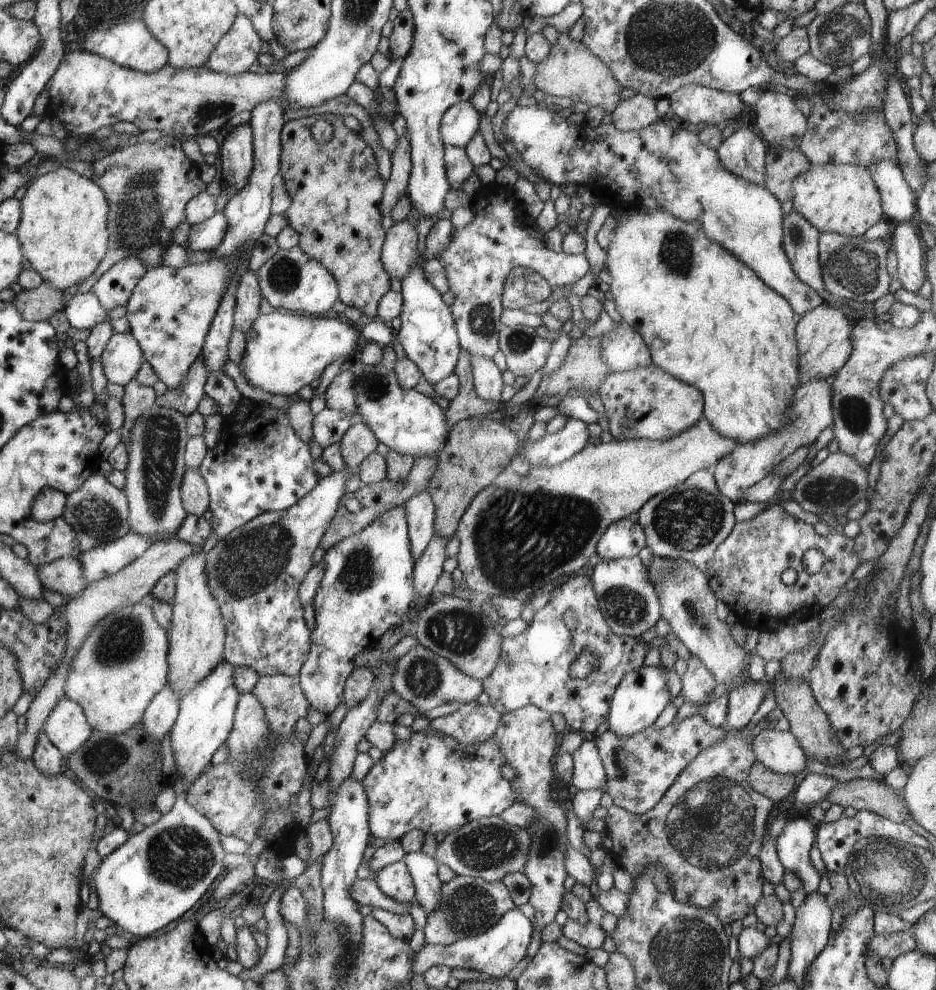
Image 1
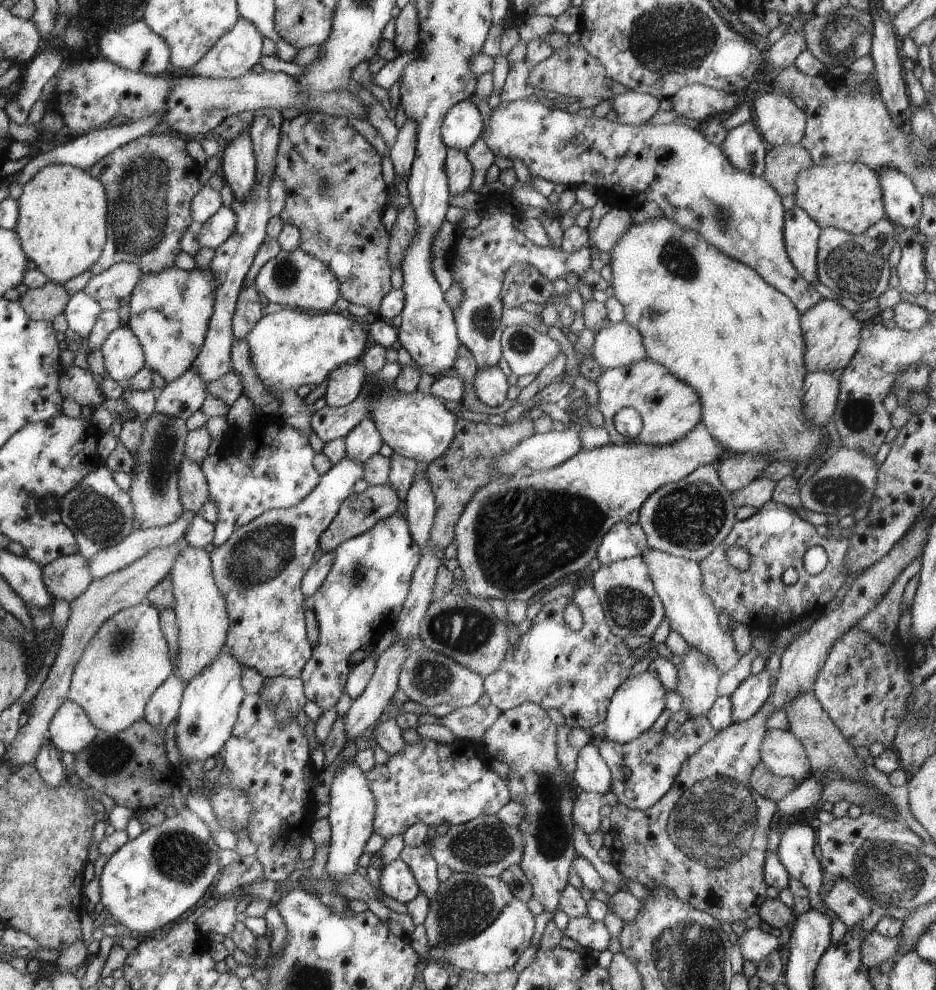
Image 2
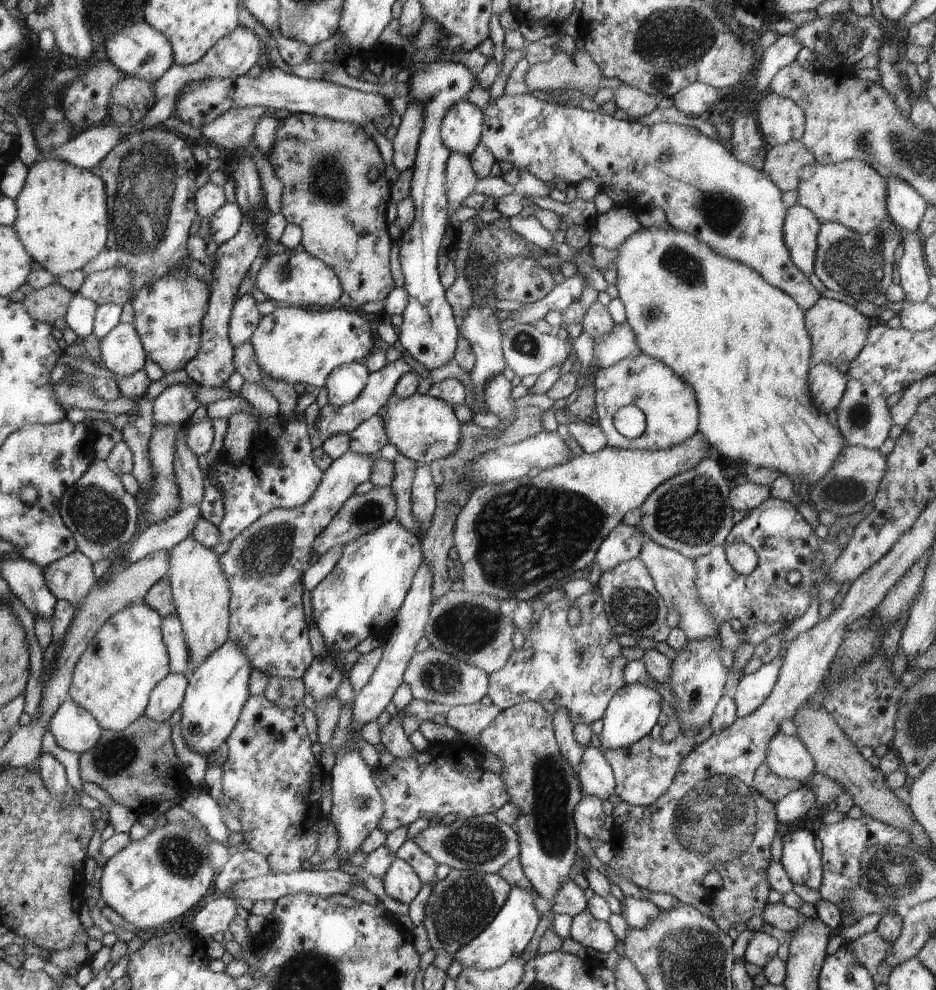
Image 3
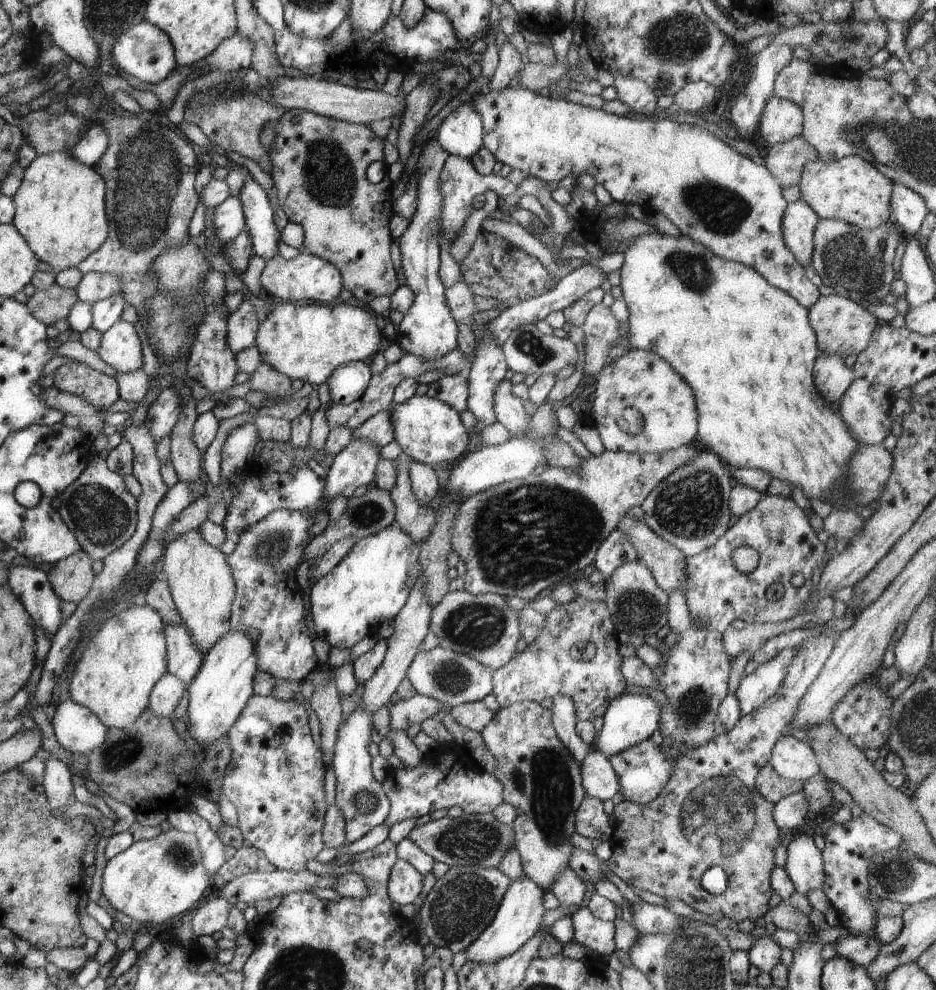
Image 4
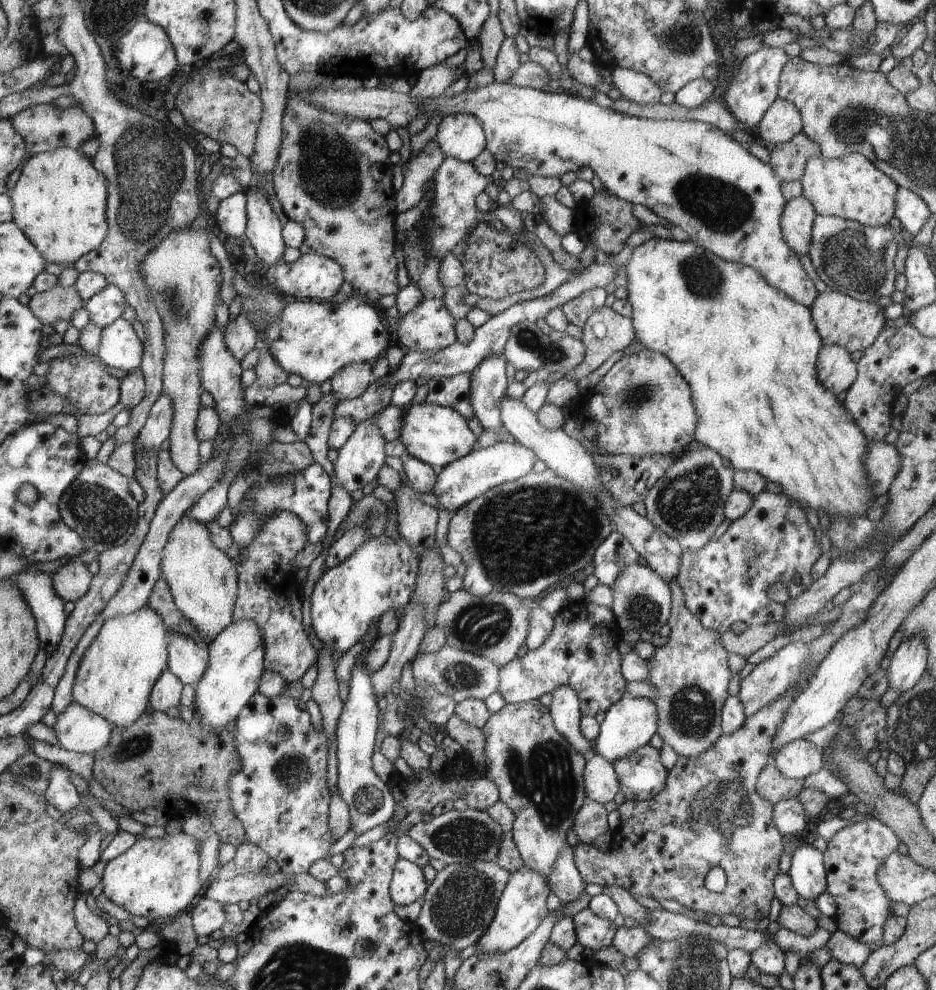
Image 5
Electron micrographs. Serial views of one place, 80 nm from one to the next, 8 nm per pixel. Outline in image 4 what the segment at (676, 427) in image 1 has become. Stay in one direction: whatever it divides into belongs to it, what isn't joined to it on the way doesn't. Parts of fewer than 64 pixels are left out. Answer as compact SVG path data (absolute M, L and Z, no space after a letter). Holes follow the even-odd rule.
M630 349L597 374L591 416L605 449L627 453L661 453L696 441L698 411L690 385L657 354ZM625 408L635 408L644 417L640 434L626 434L617 423Z

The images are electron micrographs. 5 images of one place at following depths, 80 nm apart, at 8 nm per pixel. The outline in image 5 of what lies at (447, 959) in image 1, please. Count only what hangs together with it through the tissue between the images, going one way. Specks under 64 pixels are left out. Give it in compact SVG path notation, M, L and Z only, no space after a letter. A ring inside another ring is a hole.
M525 865L513 872L497 902L495 915L486 932L477 940L478 953L507 953L530 936L549 915L547 898L551 893L545 877Z

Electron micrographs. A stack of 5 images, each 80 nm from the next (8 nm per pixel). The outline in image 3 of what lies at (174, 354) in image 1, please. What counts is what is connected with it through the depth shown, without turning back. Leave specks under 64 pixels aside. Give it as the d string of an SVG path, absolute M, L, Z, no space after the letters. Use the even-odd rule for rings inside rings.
M169 273L161 276L156 282L146 285L131 300L134 311L132 324L140 337L148 360L152 360L166 373L182 370L201 348L202 319L208 310L211 288L204 279L190 273Z

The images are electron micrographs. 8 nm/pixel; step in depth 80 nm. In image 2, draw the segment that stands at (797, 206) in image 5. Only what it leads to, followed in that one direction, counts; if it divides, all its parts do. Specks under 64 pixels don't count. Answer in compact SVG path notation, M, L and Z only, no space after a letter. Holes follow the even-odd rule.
M793 207L785 212L783 238L788 257L796 272L812 285L818 280L816 270L820 234L821 227L802 208Z

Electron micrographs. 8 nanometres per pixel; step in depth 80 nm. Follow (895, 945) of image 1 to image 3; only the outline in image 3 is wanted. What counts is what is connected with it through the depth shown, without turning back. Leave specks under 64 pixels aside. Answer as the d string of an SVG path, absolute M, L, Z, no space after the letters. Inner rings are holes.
M878 931L866 933L848 944L855 952L857 959L873 972L891 951L891 942L886 940Z

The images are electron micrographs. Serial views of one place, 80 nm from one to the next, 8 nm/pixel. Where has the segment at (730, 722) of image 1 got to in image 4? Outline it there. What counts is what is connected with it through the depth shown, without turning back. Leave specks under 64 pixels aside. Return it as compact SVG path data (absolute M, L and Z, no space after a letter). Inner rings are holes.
M786 647L772 660L760 664L751 675L741 679L735 695L744 715L756 710L780 688L794 653L795 648Z

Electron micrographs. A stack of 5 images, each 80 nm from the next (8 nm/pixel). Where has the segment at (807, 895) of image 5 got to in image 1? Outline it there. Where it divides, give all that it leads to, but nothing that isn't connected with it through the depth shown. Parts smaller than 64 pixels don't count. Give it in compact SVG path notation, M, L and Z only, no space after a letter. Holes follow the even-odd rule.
M794 818L786 823L775 840L778 859L785 871L792 872L808 894L819 888L821 876L810 860L810 851L816 840L816 830L806 818Z

